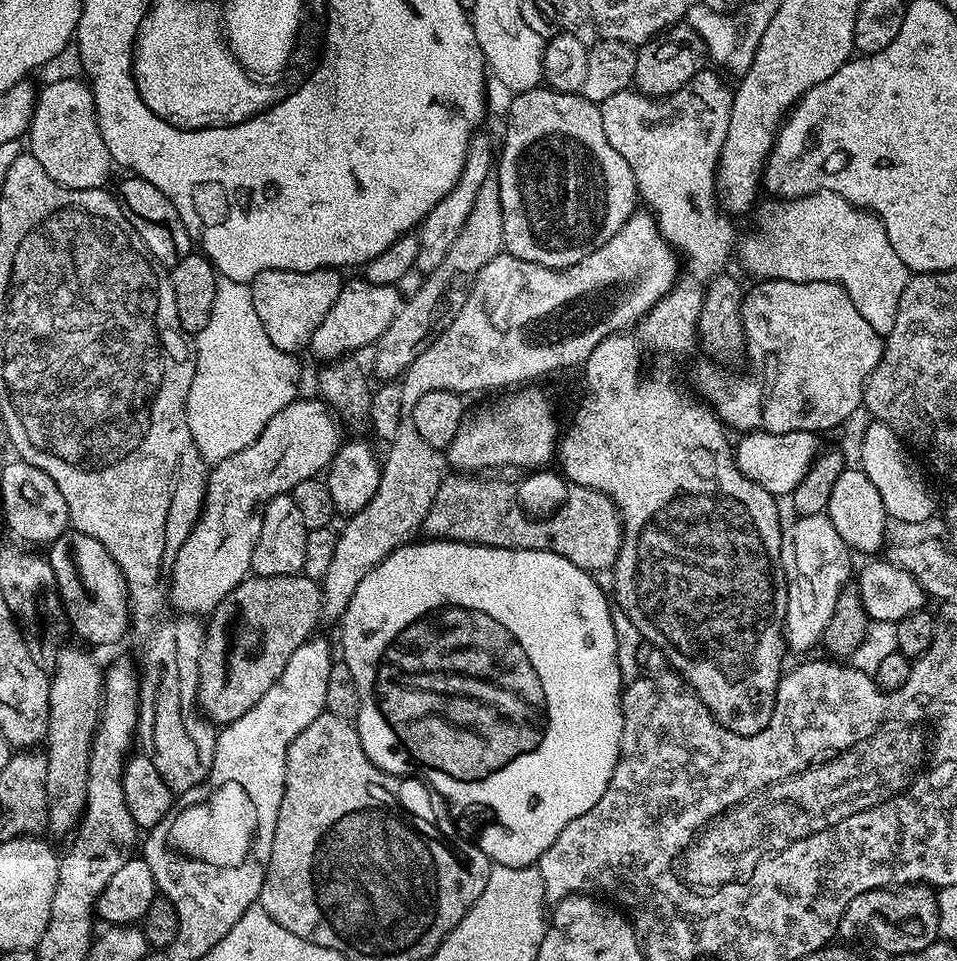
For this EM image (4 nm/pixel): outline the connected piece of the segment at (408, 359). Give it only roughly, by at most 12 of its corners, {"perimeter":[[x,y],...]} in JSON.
{"perimeter":[[489,174],[438,270],[374,345],[384,382],[404,371],[466,302],[504,248]]}

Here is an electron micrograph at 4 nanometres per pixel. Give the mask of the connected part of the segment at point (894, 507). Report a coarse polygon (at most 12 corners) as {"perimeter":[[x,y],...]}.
{"perimeter":[[886,425],[860,440],[859,467],[893,521],[936,512],[925,469]]}

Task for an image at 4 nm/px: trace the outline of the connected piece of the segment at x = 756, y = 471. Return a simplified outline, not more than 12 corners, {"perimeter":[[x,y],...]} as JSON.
{"perimeter":[[815,432],[741,435],[738,470],[791,497],[822,451]]}

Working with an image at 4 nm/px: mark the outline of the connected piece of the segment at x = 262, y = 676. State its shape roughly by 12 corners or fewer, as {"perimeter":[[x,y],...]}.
{"perimeter":[[257,576],[210,613],[195,699],[242,718],[322,620],[321,585]]}

